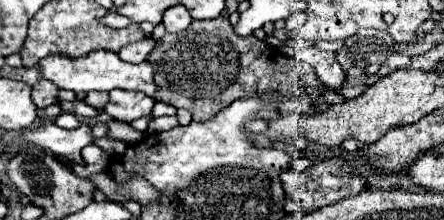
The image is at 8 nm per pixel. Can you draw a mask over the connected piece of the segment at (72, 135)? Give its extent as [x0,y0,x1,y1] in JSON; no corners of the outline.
[23,122,93,162]

